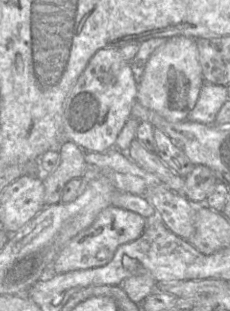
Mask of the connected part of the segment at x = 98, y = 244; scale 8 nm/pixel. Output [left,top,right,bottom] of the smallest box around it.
[42,205,147,279]

